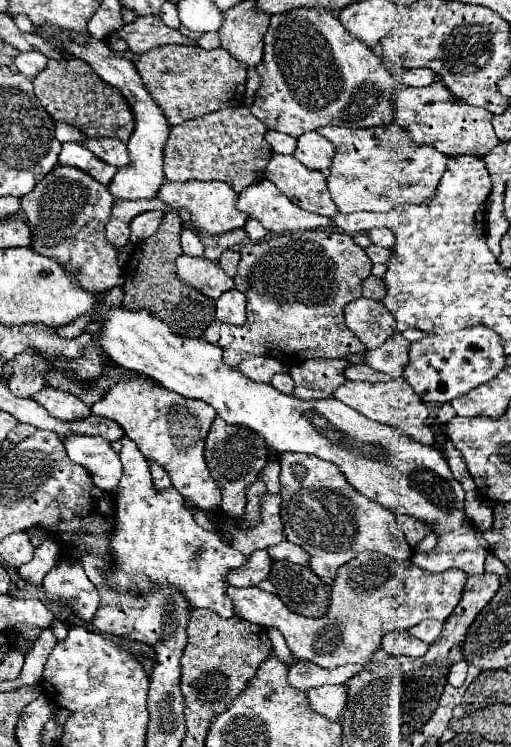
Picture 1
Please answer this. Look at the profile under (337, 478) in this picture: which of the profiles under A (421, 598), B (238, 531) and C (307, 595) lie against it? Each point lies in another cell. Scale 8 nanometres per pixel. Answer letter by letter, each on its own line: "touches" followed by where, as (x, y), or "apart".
A: touches (369, 550)
B: touches (281, 517)
C: touches (314, 572)

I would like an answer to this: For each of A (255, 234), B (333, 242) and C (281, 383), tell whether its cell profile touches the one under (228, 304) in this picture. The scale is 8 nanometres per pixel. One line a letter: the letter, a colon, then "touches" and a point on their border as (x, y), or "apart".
A: apart
B: touches (245, 310)
C: apart

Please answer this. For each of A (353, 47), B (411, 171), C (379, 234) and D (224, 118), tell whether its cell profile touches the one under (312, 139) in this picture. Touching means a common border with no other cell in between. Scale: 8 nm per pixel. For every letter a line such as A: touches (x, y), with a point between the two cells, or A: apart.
A: touches (306, 131)
B: touches (332, 145)
C: apart
D: apart

